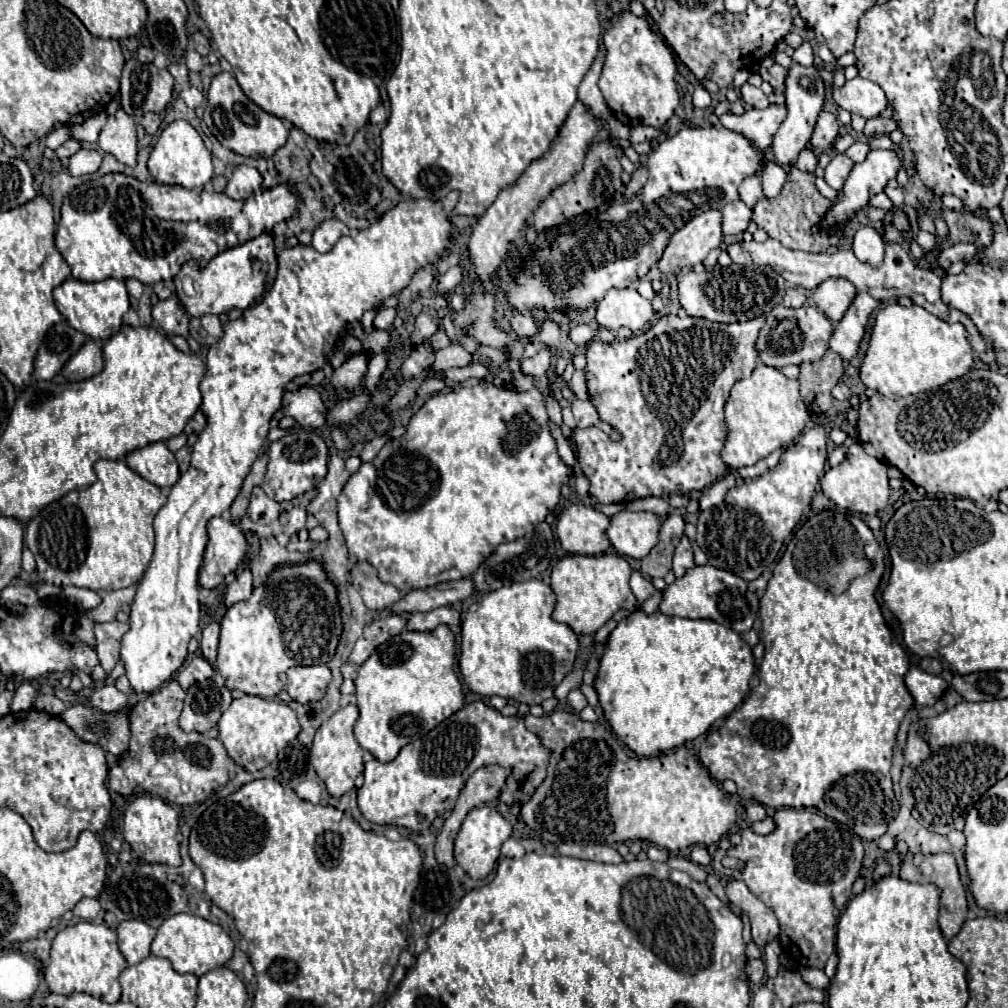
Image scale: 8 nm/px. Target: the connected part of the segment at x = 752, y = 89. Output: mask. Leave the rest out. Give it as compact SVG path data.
M744 84L740 88L740 94L742 94L742 100L754 108L768 108L770 102L768 102L768 96L756 88L756 86L750 86L750 84Z

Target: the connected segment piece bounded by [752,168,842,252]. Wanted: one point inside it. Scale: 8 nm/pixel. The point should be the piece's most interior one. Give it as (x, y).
(792, 221)

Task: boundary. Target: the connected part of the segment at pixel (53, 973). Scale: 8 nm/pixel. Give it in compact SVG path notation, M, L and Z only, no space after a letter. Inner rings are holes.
M78 922L72 928L58 932L52 942L50 964L44 970L46 984L54 994L74 994L74 992L88 992L90 996L114 1004L120 1000L122 988L118 982L120 972L128 966L126 958L118 950L116 932L104 924L92 922Z

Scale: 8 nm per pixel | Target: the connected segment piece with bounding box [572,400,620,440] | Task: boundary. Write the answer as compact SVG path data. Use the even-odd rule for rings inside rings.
M574 400L572 412L574 412L578 428L596 426L606 432L613 440L620 440L620 433L596 416L596 410L592 408L592 404L588 400Z

